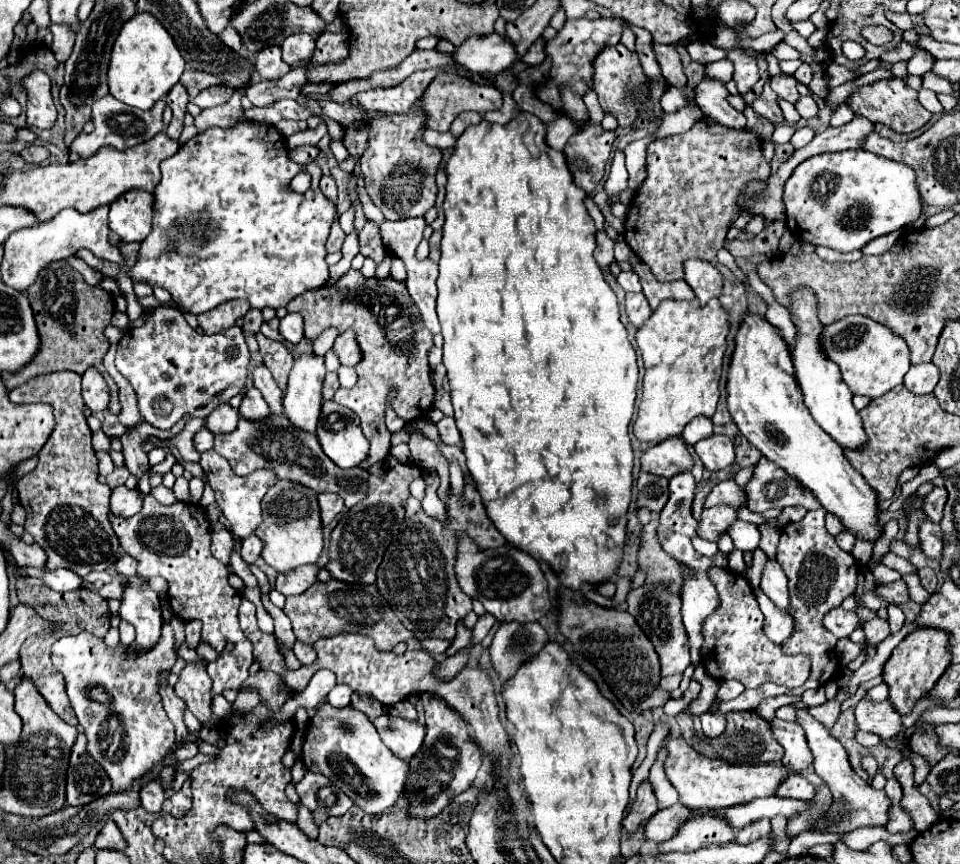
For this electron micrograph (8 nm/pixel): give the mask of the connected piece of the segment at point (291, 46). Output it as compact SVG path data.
M308 33L290 35L282 43L282 57L288 65L294 65L298 61L304 61L304 59L312 57L314 51L316 51L316 37L308 35Z

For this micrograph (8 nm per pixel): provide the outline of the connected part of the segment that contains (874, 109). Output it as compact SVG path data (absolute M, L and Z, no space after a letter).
M892 77L892 79L880 79L868 85L858 87L848 99L846 99L848 107L852 109L854 115L862 115L872 123L882 123L890 129L894 129L896 133L910 133L920 129L922 125L926 125L932 117L932 113L928 109L924 109L918 101L918 91L910 89L906 85L904 79Z

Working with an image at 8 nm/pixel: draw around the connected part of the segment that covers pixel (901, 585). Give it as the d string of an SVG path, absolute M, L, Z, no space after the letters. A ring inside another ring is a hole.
M900 579L900 581L894 581L894 583L888 583L888 585L880 585L880 597L886 599L888 603L904 603L910 599L908 595L908 585Z

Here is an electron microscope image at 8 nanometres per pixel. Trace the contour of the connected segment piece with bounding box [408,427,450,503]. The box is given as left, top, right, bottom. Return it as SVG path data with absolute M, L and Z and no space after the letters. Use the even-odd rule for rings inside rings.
M410 427L410 441L408 441L410 453L412 453L412 461L420 467L434 467L436 473L440 475L440 487L438 487L438 497L442 499L442 503L448 501L448 491L450 491L450 473L448 473L448 461L440 455L438 447L426 439L420 429Z

